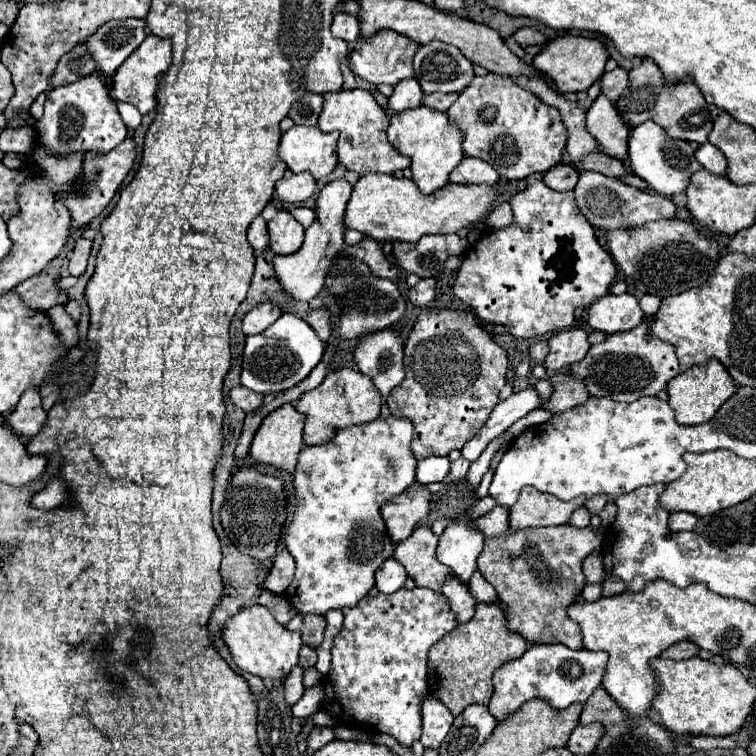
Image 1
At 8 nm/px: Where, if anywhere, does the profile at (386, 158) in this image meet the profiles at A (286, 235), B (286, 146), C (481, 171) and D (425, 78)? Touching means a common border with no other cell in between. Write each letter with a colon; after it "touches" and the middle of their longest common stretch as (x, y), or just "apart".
A: apart
B: touches (337, 139)
C: apart
D: apart

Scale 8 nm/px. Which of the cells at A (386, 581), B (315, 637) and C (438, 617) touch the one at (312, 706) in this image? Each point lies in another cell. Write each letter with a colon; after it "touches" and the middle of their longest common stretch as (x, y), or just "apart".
A: apart
B: apart
C: touches (323, 695)

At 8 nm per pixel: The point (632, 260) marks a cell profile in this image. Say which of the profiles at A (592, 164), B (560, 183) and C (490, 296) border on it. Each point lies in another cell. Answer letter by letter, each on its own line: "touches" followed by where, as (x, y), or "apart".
A: apart
B: apart
C: touches (612, 259)

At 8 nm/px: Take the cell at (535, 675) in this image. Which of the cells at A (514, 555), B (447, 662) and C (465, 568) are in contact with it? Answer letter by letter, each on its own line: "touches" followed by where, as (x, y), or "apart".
A: touches (556, 643)
B: touches (499, 667)
C: apart

